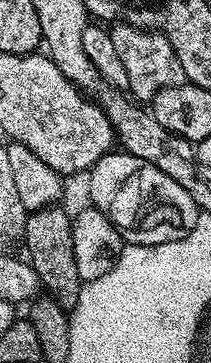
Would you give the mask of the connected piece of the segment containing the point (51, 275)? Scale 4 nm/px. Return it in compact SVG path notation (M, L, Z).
M57 204L33 210L26 218L22 241L26 245L25 256L36 271L43 290L61 309L72 311L84 282L80 279L80 271L76 271L76 247L72 243L74 223L71 214L66 214L62 208Z

